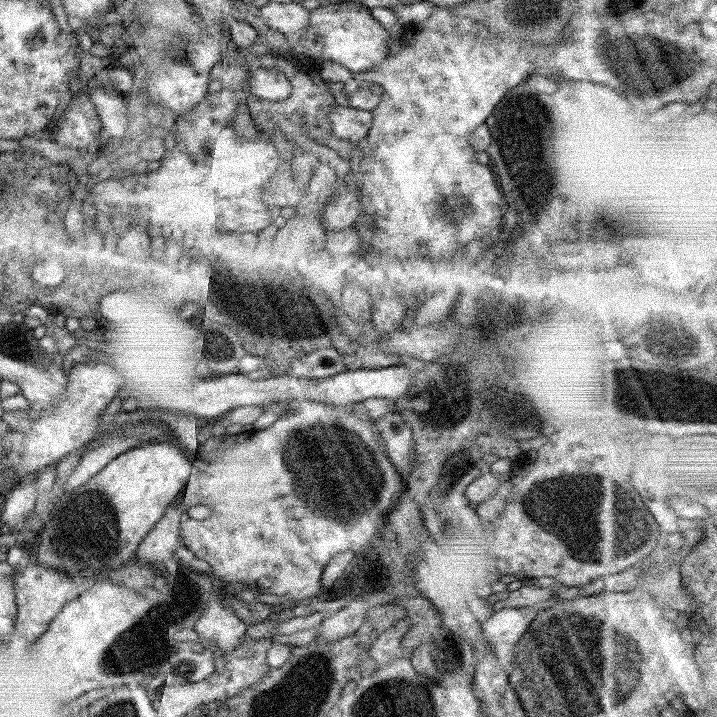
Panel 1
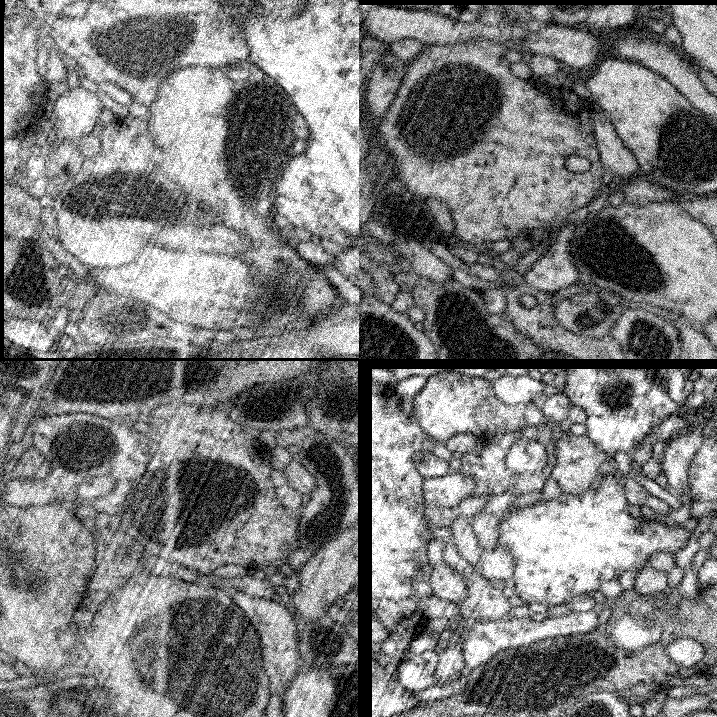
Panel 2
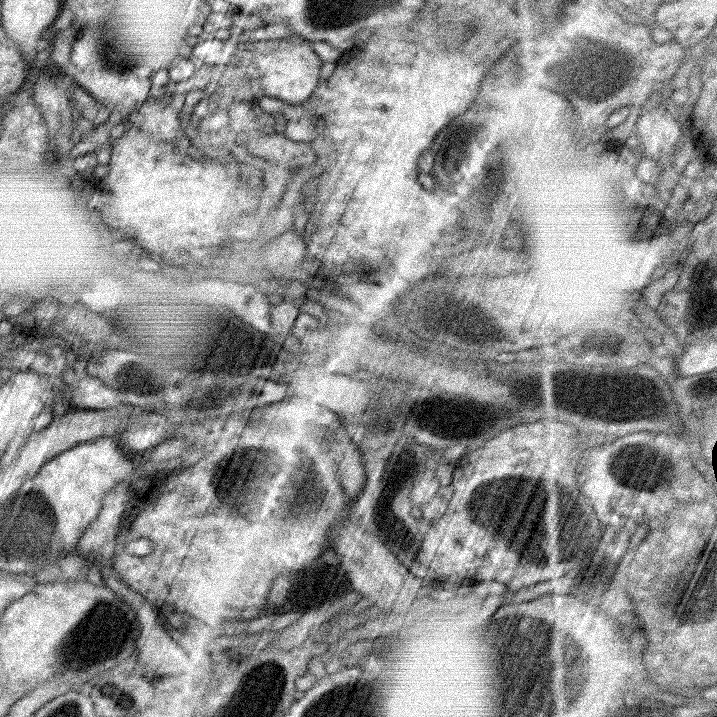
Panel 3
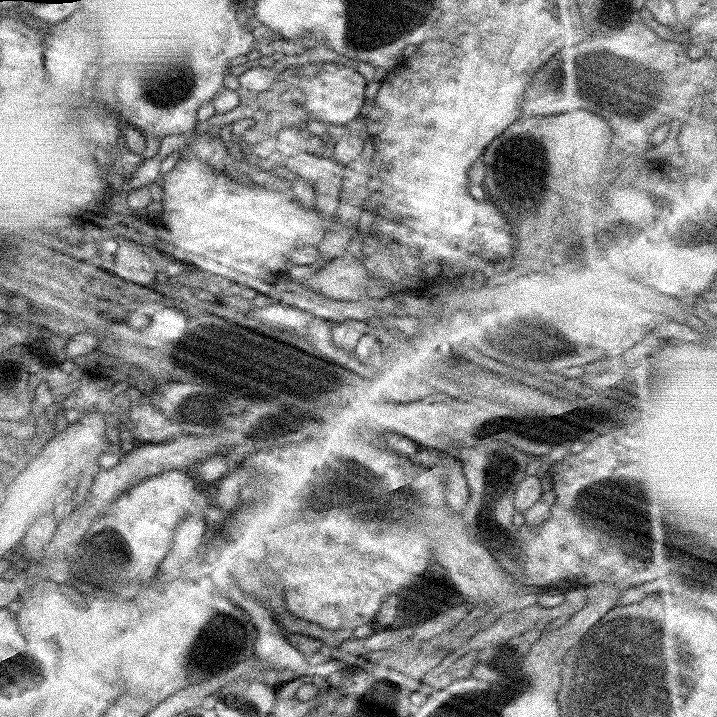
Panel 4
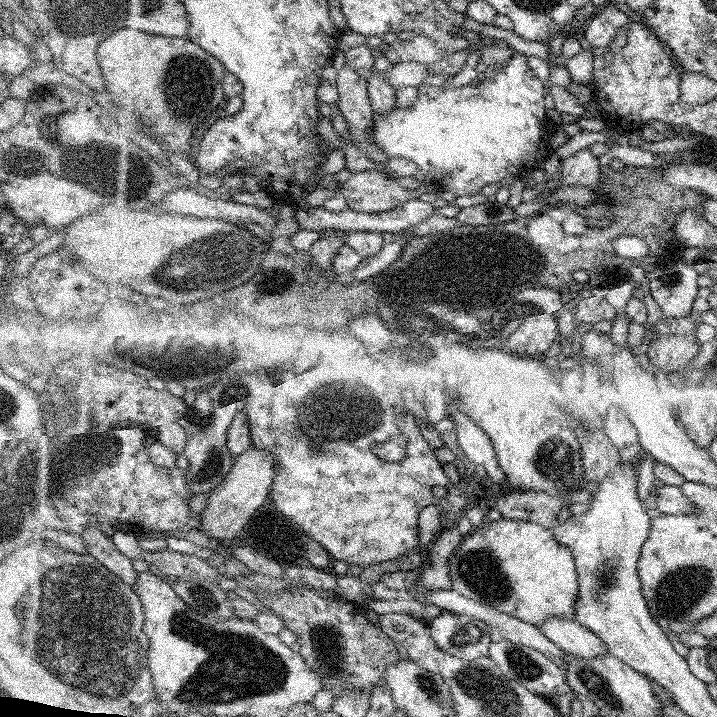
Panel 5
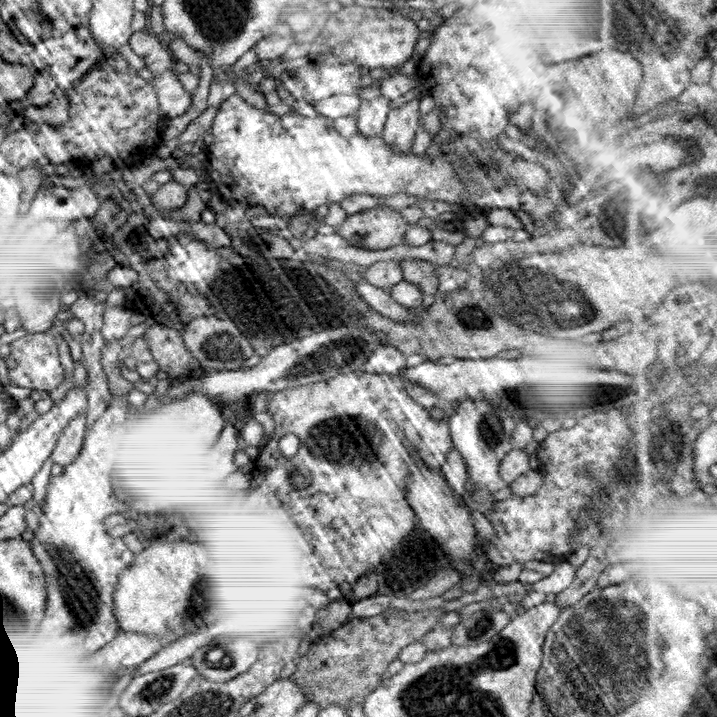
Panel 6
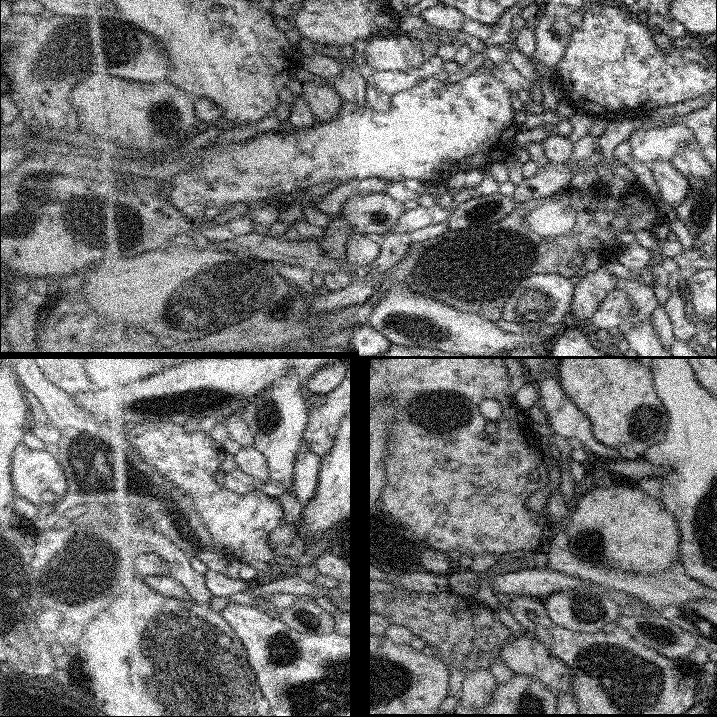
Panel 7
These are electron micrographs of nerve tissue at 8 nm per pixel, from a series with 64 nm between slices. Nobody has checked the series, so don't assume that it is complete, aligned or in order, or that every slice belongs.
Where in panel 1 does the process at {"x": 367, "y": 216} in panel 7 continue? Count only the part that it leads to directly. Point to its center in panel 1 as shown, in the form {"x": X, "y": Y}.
{"x": 344, "y": 210}

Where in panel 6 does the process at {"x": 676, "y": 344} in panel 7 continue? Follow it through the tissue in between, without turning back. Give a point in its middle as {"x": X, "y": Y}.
{"x": 68, "y": 449}

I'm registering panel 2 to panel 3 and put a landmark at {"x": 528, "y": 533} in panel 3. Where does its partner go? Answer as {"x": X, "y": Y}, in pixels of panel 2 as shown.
{"x": 195, "y": 515}

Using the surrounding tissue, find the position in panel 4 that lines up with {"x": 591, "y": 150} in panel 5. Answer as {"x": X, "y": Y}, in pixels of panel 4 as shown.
{"x": 119, "y": 245}

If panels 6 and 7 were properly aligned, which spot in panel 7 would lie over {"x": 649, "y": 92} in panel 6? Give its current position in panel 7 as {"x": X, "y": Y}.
{"x": 63, "y": 125}

